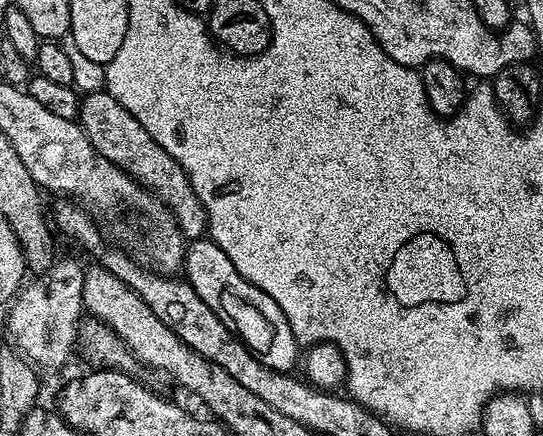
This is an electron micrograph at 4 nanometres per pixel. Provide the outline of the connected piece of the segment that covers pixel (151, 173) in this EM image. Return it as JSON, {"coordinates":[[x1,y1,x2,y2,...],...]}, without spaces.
{"coordinates":[[107,89,90,92,81,98,78,122,94,149,98,149,106,161,121,167,131,179,139,181,172,209,185,240,205,238,208,214,198,201,198,193,194,193,194,185,190,185,190,177,186,177,182,165,178,165,178,161,174,161,174,157,170,157,170,153,166,153,166,149,162,149,162,145,158,145,146,129,142,129,139,121,122,105,118,105,118,101,114,101]]}

